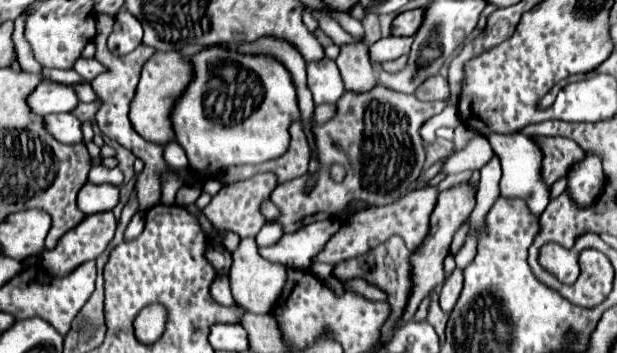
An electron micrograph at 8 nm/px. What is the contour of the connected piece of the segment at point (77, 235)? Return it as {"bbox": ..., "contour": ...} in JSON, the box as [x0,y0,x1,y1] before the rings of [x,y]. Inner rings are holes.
{"bbox":[38,212,116,276],"contour":[[[102,212],[102,214],[86,216],[78,226],[74,226],[70,232],[66,232],[60,238],[60,242],[58,242],[58,246],[54,250],[42,252],[38,262],[52,276],[68,276],[70,270],[74,270],[78,264],[88,262],[88,260],[96,260],[108,248],[108,244],[112,242],[114,232],[116,232],[116,220],[114,220],[112,212]]]}

